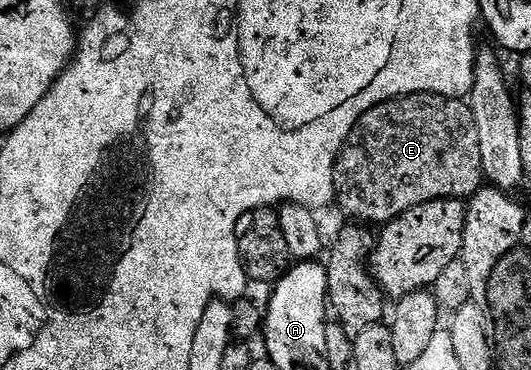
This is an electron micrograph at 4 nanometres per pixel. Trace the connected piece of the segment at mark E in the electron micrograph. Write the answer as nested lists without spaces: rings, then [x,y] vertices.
[[[417,93],[377,104],[355,124],[336,160],[334,201],[350,221],[386,224],[427,202],[468,197],[484,180],[468,101]]]

